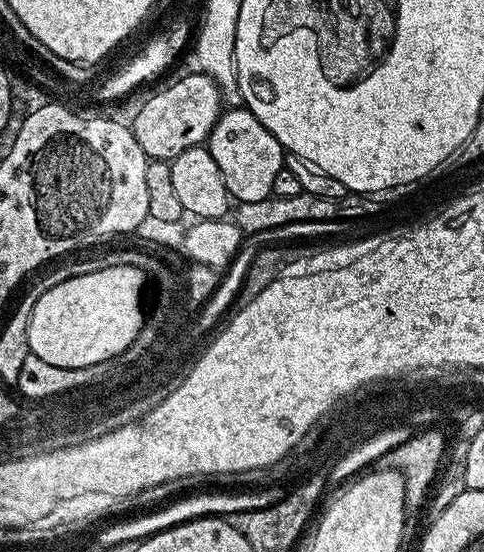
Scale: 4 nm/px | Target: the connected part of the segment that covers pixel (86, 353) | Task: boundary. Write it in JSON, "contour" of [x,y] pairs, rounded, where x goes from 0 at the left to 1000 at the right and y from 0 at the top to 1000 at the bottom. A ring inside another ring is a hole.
{"contour":[[[277,482],[221,484],[134,505],[74,542],[58,585],[68,645],[114,665],[182,665],[248,643],[283,612],[298,580],[293,522],[306,502]]]}

